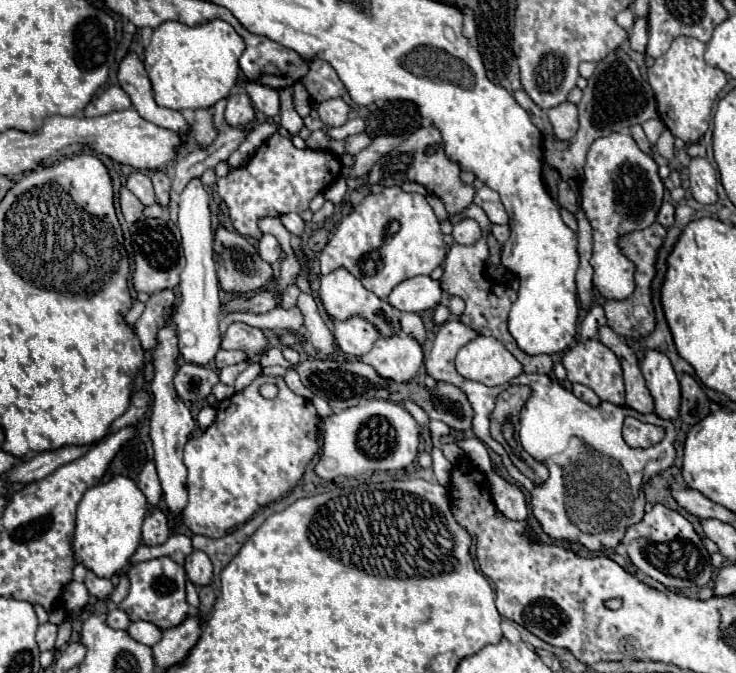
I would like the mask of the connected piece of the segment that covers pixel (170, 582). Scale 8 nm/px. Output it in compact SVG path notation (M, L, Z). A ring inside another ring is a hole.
M159 557L159 559L149 559L133 565L129 571L129 581L131 589L129 595L117 605L119 609L127 611L131 621L151 621L159 629L169 629L179 625L187 615L189 615L189 605L185 599L185 569L175 563L171 557Z

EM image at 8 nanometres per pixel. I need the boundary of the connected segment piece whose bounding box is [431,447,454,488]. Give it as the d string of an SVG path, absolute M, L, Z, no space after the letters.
M433 447L432 452L432 468L437 481L445 488L449 487L450 475L454 465L451 464L443 455L443 453Z

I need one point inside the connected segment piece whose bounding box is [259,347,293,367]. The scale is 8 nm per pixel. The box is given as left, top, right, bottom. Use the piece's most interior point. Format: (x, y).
(272, 356)

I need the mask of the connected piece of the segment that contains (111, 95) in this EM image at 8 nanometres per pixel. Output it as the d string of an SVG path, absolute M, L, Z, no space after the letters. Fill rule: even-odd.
M111 85L83 109L83 115L97 117L97 115L105 115L111 111L121 111L121 109L129 109L129 107L131 107L129 95L119 85Z

